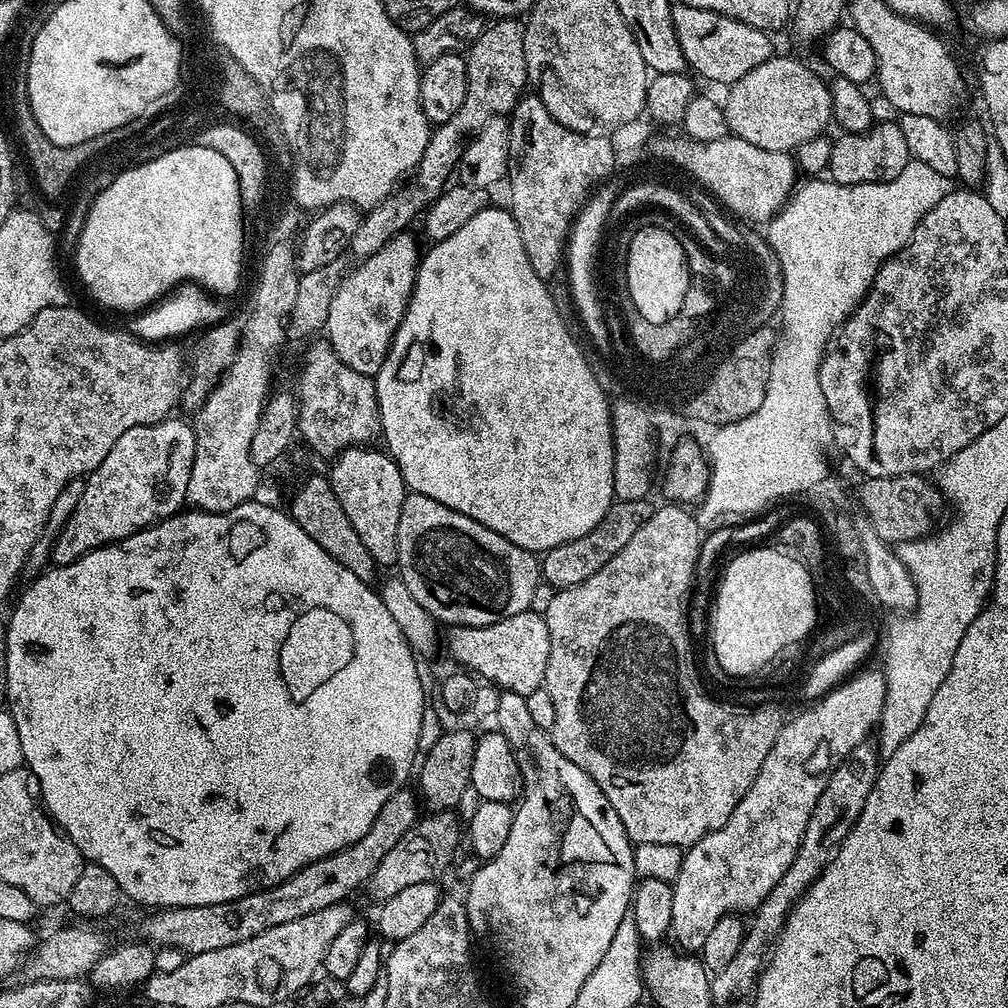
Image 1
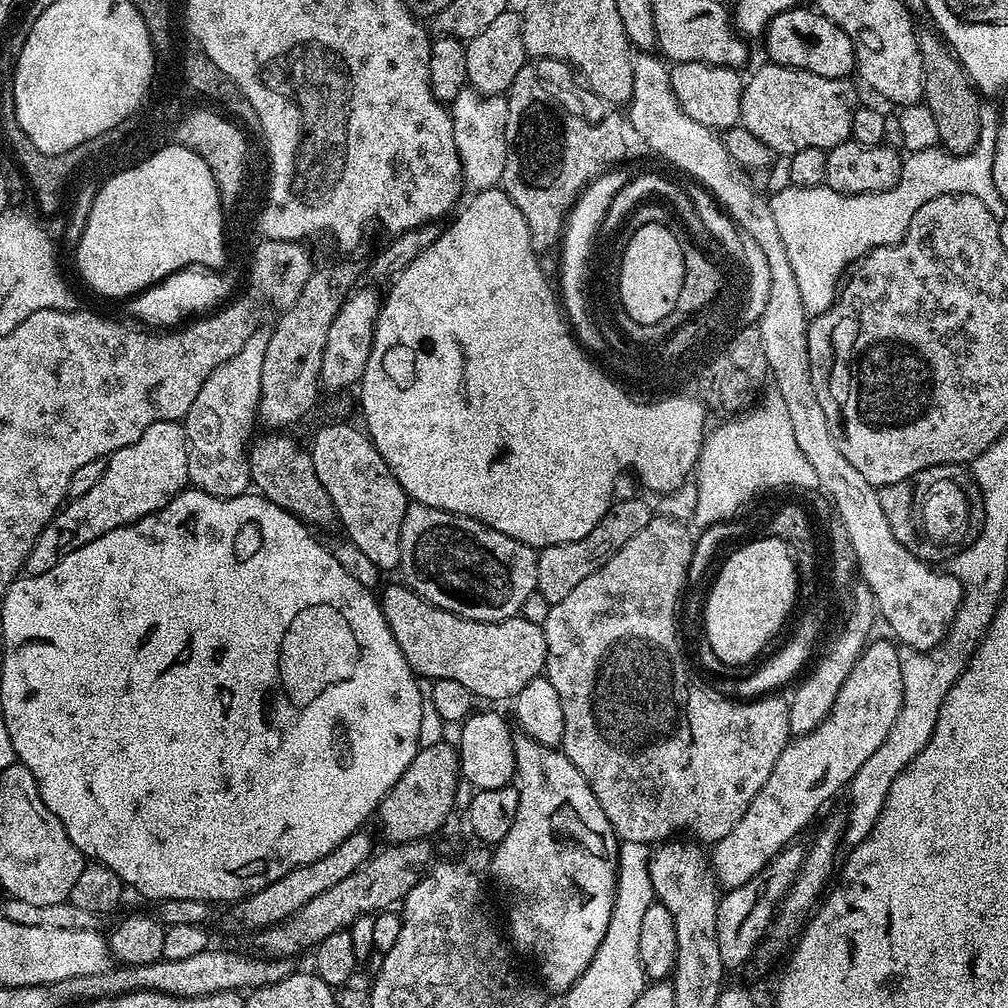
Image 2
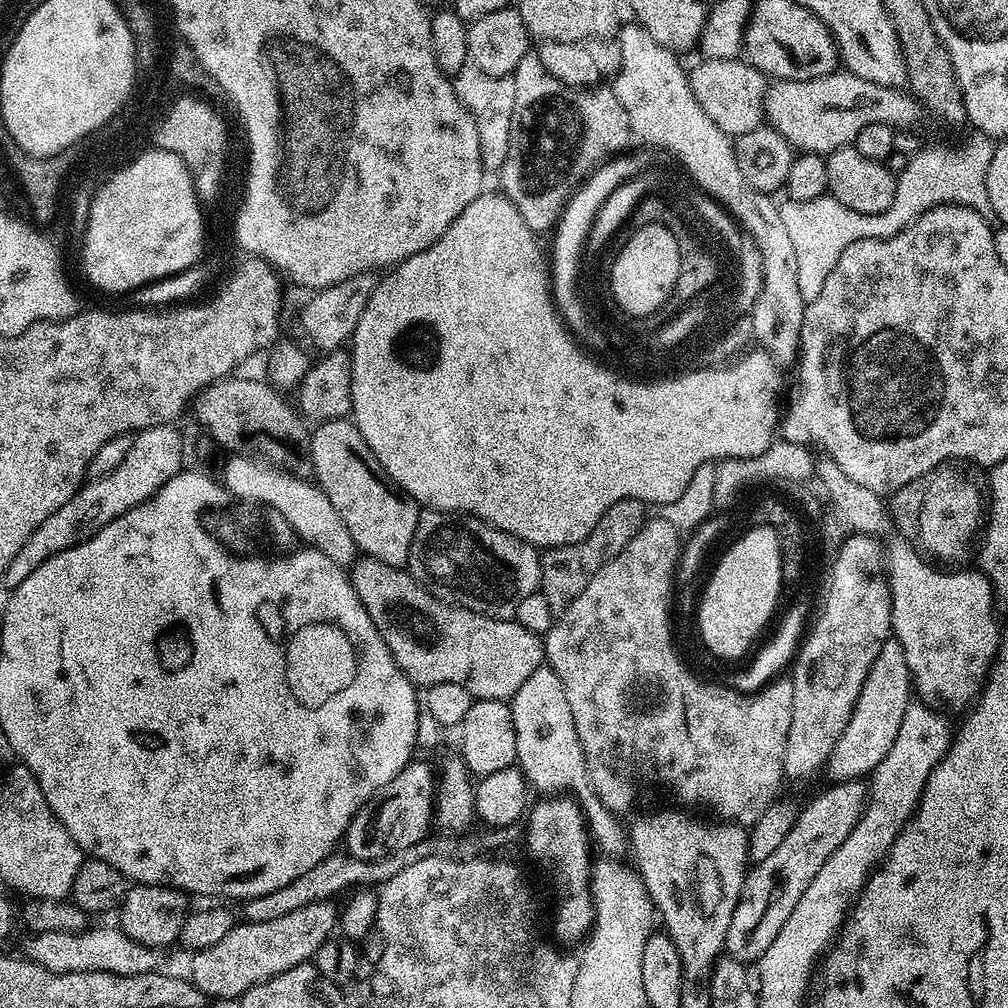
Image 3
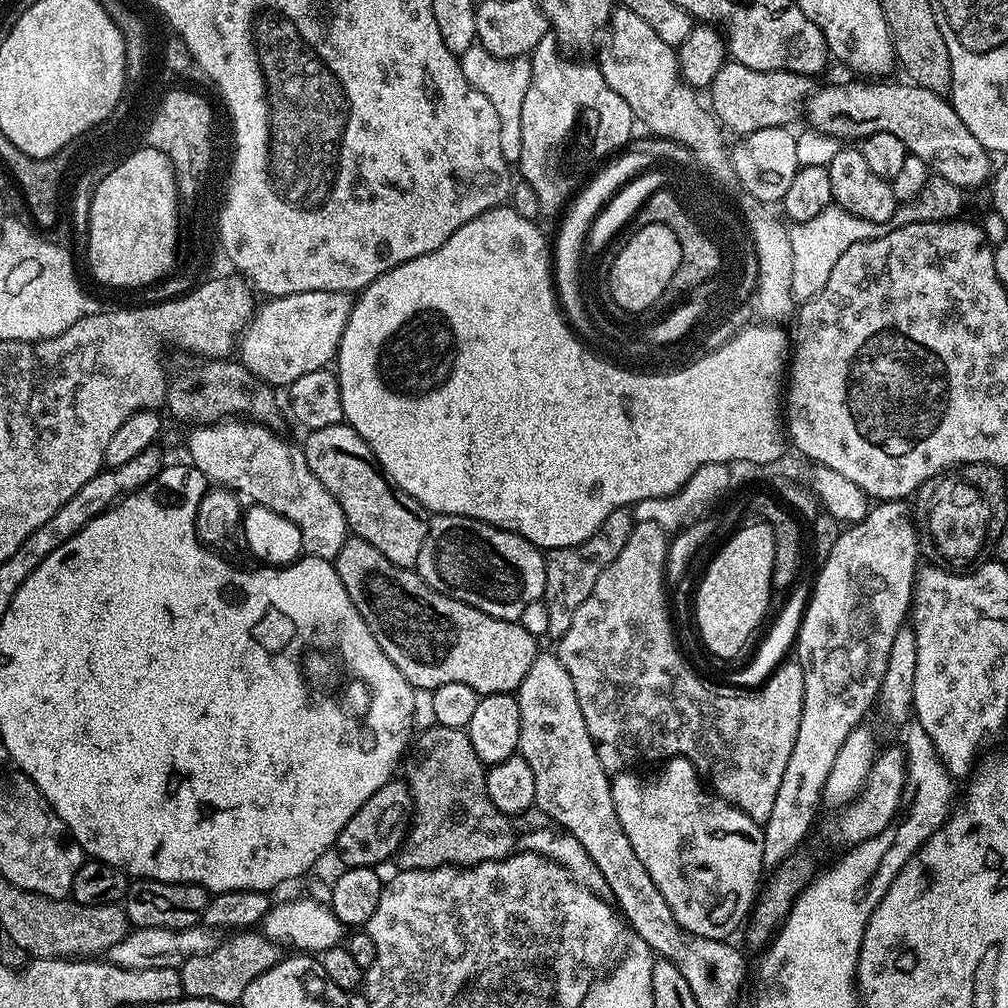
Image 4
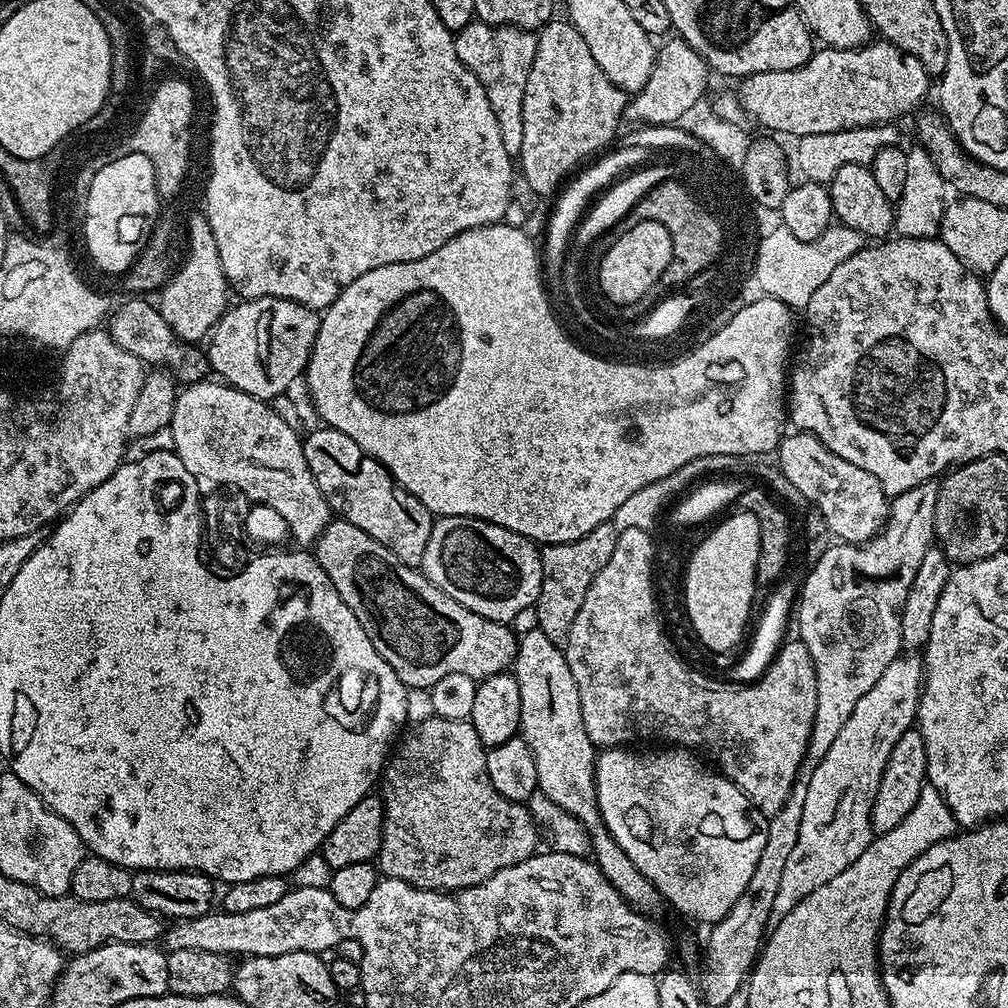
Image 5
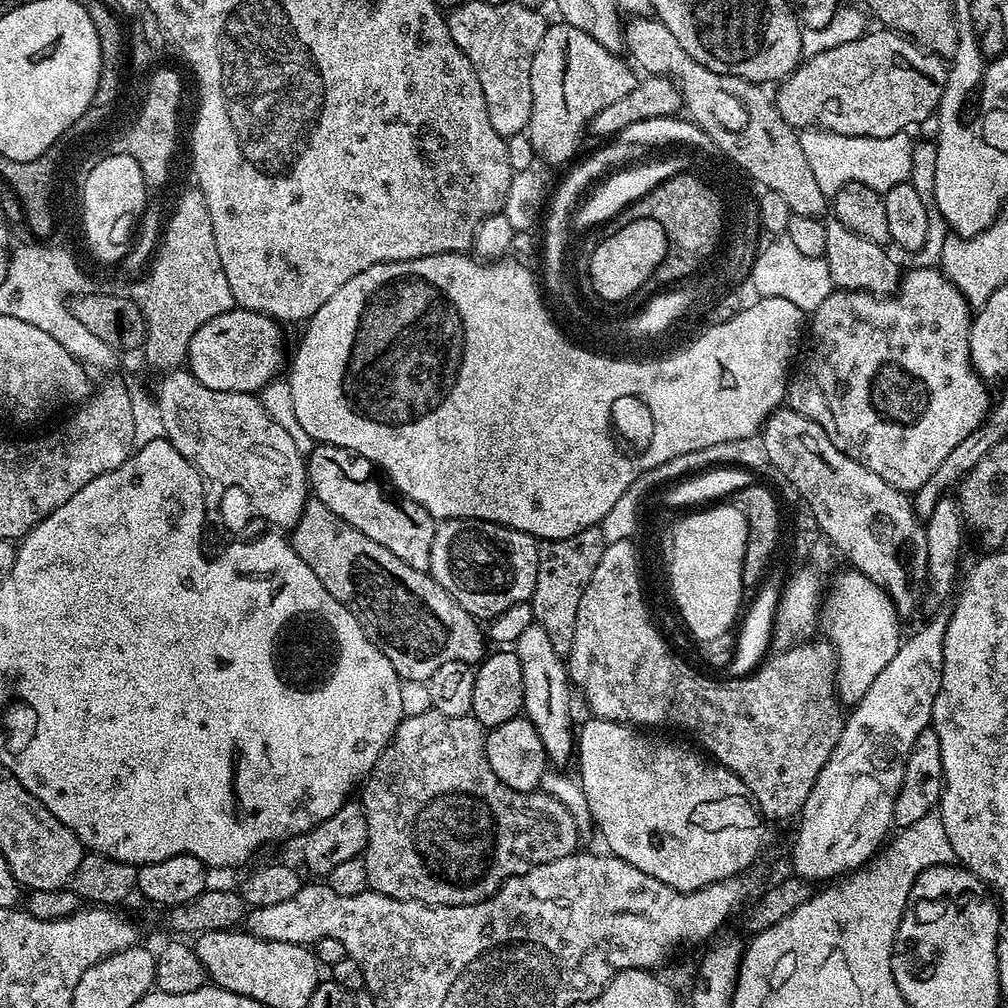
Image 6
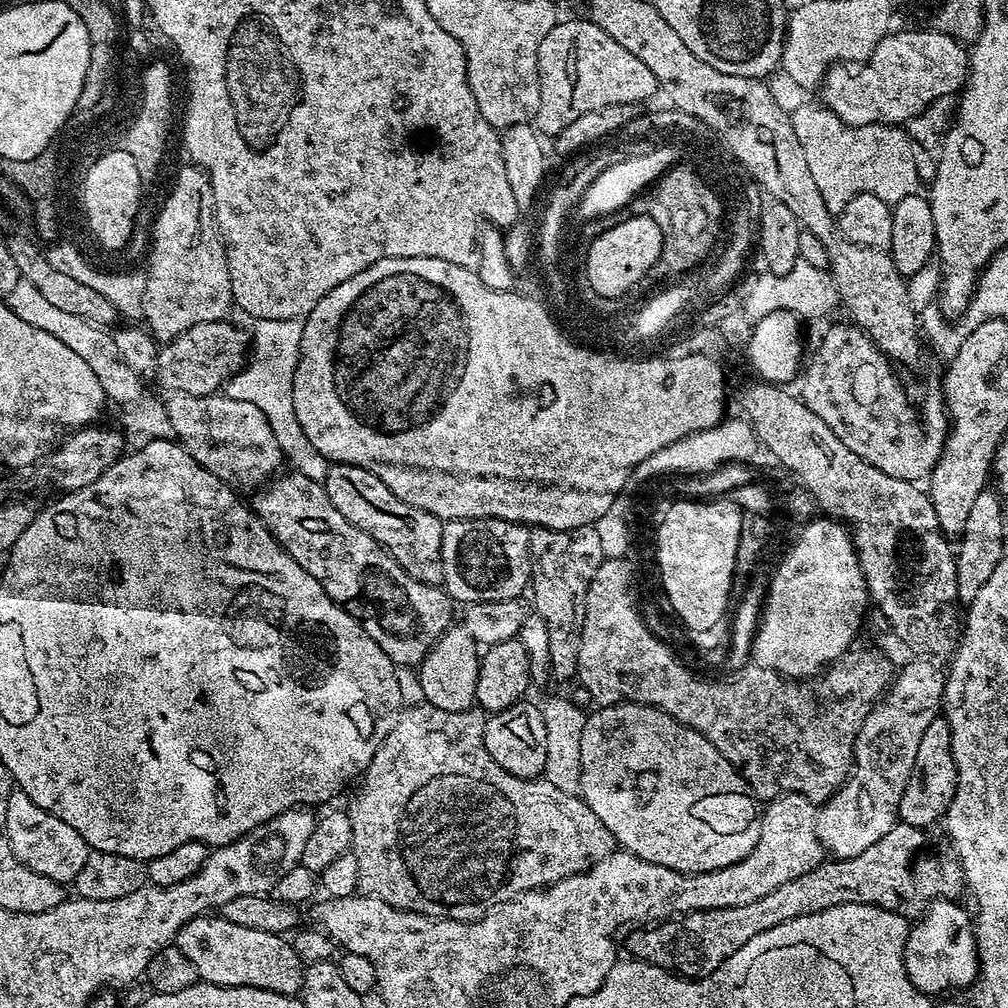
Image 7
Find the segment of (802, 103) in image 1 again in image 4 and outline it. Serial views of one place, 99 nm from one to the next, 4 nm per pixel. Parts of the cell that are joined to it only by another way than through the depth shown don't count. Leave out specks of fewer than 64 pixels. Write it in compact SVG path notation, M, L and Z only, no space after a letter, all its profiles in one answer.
M860 82L864 84L828 84L825 88L820 88L811 93L806 101L806 116L808 112L808 120L813 129L818 132L824 132L827 136L835 136L837 140L844 141L853 141L850 140L854 136L855 138L863 138L865 136L869 136L870 134L874 134L875 132L885 132L886 134L894 134L894 138L898 138L898 142L902 142L902 146L906 146L908 148L909 153L917 155L918 158L922 160L926 165L928 165L929 169L935 175L940 176L946 182L950 182L954 186L958 186L959 188L963 188L965 190L971 190L971 188L980 188L989 183L990 177L994 172L994 163L992 164L993 157L990 155L988 151L982 146L982 142L978 142L978 138L974 138L974 134L970 134L970 130L966 130L966 122L962 122L962 118L958 118L958 114L954 110L954 106L952 105L951 99L945 98L941 93L931 92L930 90L926 90L922 86L918 86L917 84L911 82L903 82L904 84L884 84L888 82Z

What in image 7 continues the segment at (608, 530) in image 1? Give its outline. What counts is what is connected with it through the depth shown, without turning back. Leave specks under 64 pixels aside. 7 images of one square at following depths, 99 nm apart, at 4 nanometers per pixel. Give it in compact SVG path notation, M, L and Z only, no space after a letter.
M587 524L570 530L554 530L548 528L532 528L528 533L528 559L530 561L530 597L531 607L542 622L546 622L546 630L550 633L550 662L548 671L551 679L577 679L578 650L582 646L582 622L586 614L586 594L590 590L590 582L594 582L594 574L598 574L598 566L606 557L602 554L602 546L598 539L598 530Z

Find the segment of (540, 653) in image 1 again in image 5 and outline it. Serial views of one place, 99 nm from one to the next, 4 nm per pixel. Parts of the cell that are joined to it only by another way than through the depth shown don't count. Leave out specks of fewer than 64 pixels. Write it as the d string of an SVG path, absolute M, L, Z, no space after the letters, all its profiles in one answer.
M329 519L328 525L316 540L314 555L318 566L322 566L322 570L326 570L326 578L330 578L334 590L338 590L338 598L342 598L342 602L346 602L346 606L350 606L350 610L354 610L354 618L358 618L358 622L362 622L362 630L366 630L366 638L370 638L370 642L374 642L374 650L378 650L378 654L382 654L382 658L394 670L394 674L398 674L398 678L409 689L431 689L432 685L450 674L468 675L472 680L479 682L487 676L507 672L513 667L518 636L509 625L499 624L490 618L482 618L482 614L474 614L474 610L454 602L454 598L450 598L445 592L438 590L438 586L434 586L423 571L406 566L398 558L394 558L394 554L390 554L390 550L386 550L386 546L382 546L382 542L374 542L374 538L370 538L370 534L366 534L366 530L358 530L358 526L354 526L349 520Z

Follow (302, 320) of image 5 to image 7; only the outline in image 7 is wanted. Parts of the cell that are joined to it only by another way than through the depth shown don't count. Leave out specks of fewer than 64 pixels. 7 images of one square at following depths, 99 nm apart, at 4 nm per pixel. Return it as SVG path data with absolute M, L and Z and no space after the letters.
M227 319L202 322L198 326L190 326L190 330L178 334L178 338L167 341L156 353L154 379L164 388L172 388L168 390L173 393L185 392L195 396L210 396L219 393L228 383L228 379L244 367L250 356L249 333L228 323Z

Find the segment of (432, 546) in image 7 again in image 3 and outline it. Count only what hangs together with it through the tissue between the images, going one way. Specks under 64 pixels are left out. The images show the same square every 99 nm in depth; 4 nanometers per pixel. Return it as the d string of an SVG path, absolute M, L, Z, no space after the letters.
M348 418L317 423L311 429L308 450L315 483L330 498L334 510L342 514L342 522L346 522L346 530L350 530L357 549L364 556L386 562L386 566L404 568L418 530L421 505L390 479L355 423Z

